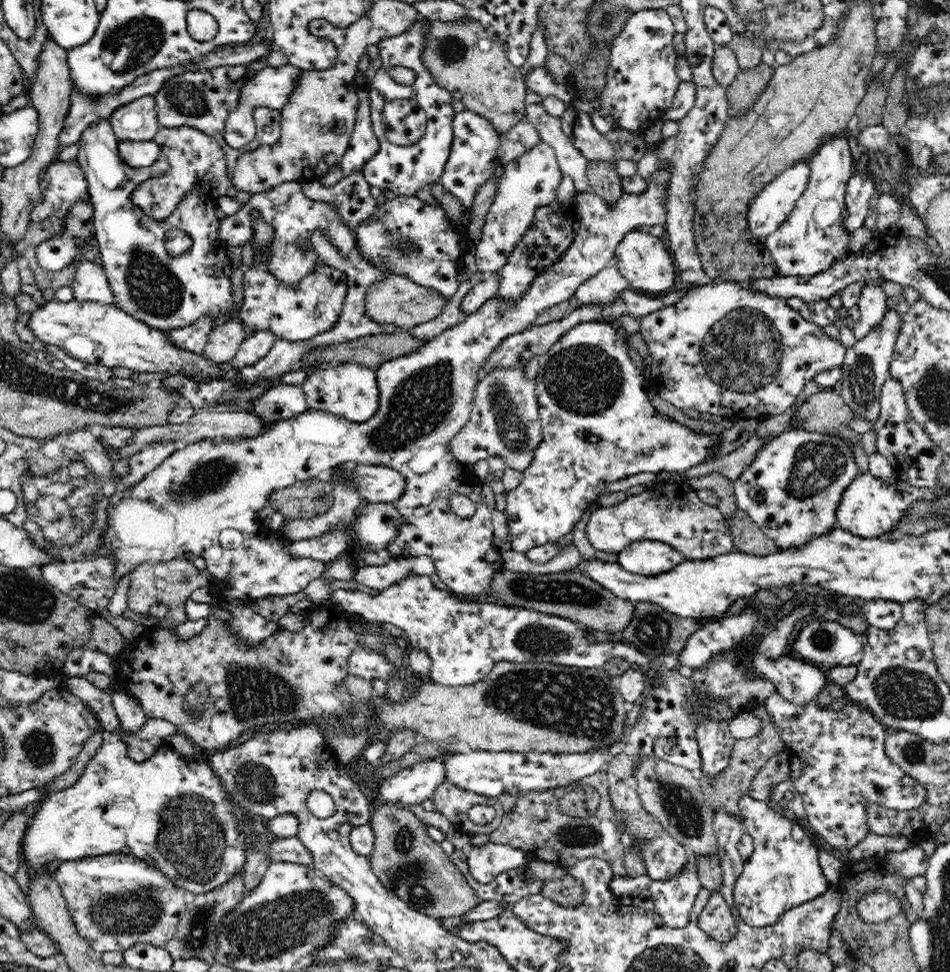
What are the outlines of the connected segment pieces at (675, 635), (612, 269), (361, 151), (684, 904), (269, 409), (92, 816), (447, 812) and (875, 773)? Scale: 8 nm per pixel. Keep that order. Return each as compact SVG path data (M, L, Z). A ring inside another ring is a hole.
M638 602L634 604L637 608L633 621L626 630L622 631L622 636L634 646L636 650L646 654L648 657L664 656L669 652L680 652L686 645L690 636L702 628L702 626L713 620L688 619L671 614L660 605L648 602Z
M614 265L604 267L596 276L583 282L575 290L575 298L580 304L611 303L622 289L630 288L630 283Z
M358 72L354 82L357 84L359 108L355 127L350 140L349 149L345 157L339 162L343 175L350 176L360 172L362 167L376 152L379 152L379 143L373 132L370 115L370 83L366 80L364 72Z
M688 852L689 862L686 870L678 876L668 881L659 881L650 878L648 875L627 878L618 876L609 882L612 894L622 901L635 903L643 908L656 911L666 926L679 928L687 924L690 911L693 909L698 891L703 889L702 883L698 880L698 867L696 867L696 855Z
M286 383L267 388L251 406L252 412L273 424L310 410L301 385L290 386Z
M104 730L102 732L102 738L102 744L100 744L98 750L95 751L94 756L85 766L85 769L78 777L77 781L64 790L50 793L47 798L40 803L39 810L28 820L29 823L27 824L26 834L21 841L21 846L29 878L36 878L36 874L42 872L46 866L54 867L62 862L100 856L102 854L124 853L127 855L134 855L136 858L141 858L150 866L162 871L178 888L184 889L188 892L189 896L192 896L210 893L212 890L228 884L234 876L243 872L247 851L244 850L245 842L242 840L241 831L238 828L238 823L236 823L236 817L244 817L244 815L240 814L240 811L237 810L237 807L232 803L230 797L227 796L227 792L222 788L222 783L218 780L218 777L215 776L212 767L200 760L195 761L185 758L174 749L165 745L159 746L152 756L138 763L138 761L130 759L128 746L126 745L126 740L122 733Z
M446 780L436 788L432 799L434 806L436 806L435 810L446 816L456 832L470 835L478 833L489 836L494 833L506 813L498 797L474 794L473 792L462 790L462 787L458 787ZM477 804L494 808L495 818L490 824L478 825L470 820L469 810Z
M778 692L765 701L765 707L785 744L791 771L790 779L802 799L805 818L816 834L838 856L850 852L854 845L870 833L866 822L868 804L879 804L895 812L918 809L925 804L928 798L925 785L910 777L890 760L884 750L889 730L866 708L847 704L842 710L834 711L830 707L818 706L815 701L798 705L785 700Z

